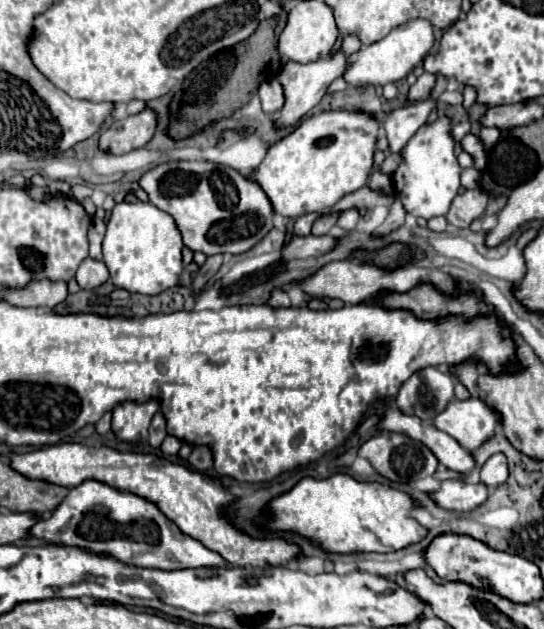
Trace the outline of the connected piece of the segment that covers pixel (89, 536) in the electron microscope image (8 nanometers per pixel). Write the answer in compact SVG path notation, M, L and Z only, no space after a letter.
M88 480L72 488L48 518L36 522L28 532L28 542L34 540L76 546L138 568L230 568L230 564L222 560L222 556L208 550L202 542L180 532L180 528L172 520L168 520L152 502L130 492L120 492L96 480Z

